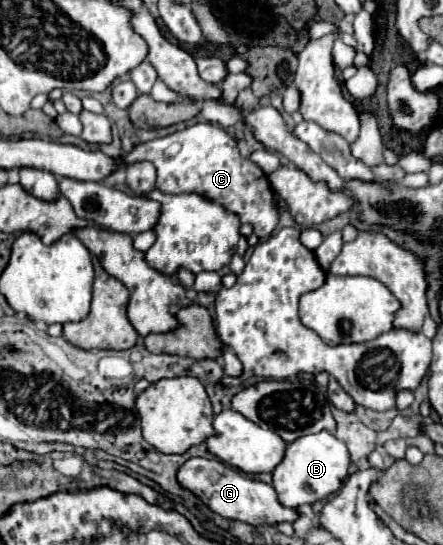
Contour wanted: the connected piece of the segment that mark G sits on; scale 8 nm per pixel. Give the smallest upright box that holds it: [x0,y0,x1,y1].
[177,457,299,525]

